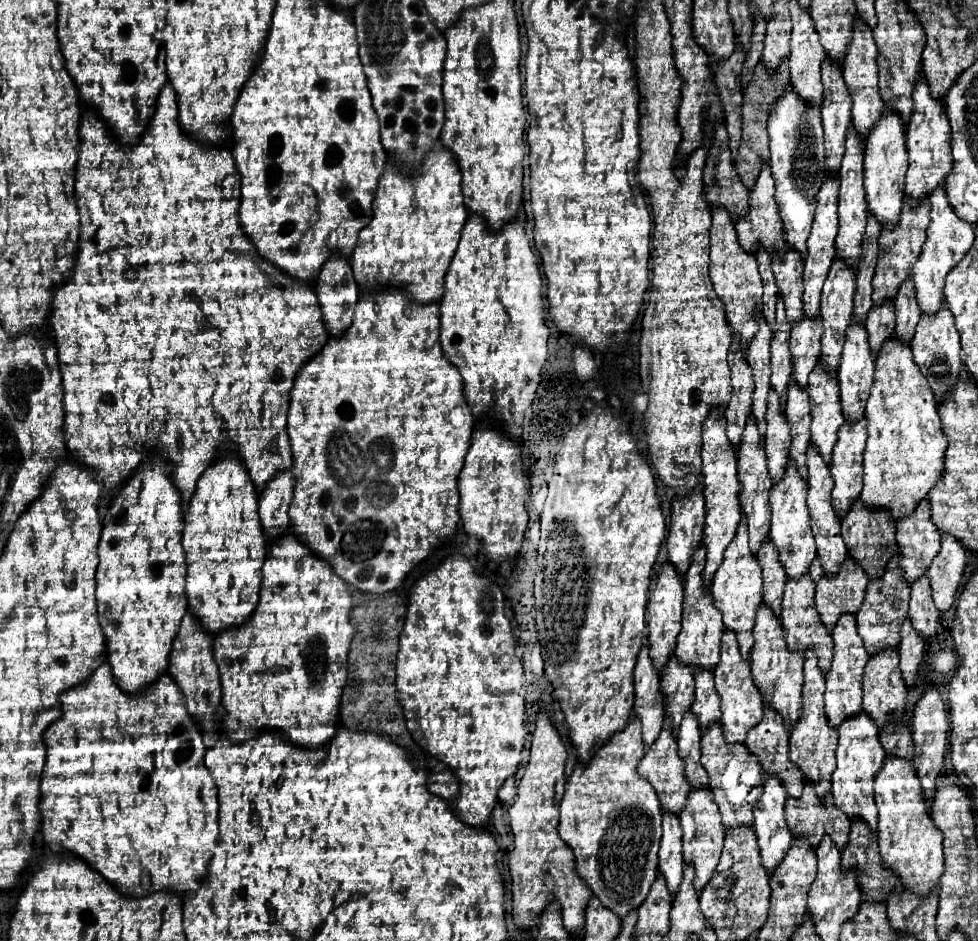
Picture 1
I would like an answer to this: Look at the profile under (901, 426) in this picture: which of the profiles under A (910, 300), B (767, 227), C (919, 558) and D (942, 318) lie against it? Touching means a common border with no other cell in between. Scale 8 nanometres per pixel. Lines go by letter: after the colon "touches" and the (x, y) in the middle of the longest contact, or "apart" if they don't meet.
A: touches (901, 338)
B: apart
C: touches (913, 509)
D: touches (922, 373)

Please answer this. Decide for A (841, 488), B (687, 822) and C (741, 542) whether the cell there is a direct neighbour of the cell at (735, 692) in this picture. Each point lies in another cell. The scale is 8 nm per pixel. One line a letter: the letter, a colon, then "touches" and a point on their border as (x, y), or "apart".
A: apart
B: apart
C: touches (737, 642)

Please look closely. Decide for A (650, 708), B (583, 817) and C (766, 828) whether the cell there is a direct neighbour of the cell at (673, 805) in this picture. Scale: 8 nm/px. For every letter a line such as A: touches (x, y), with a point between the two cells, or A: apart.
A: touches (659, 732)
B: touches (648, 780)
C: apart

